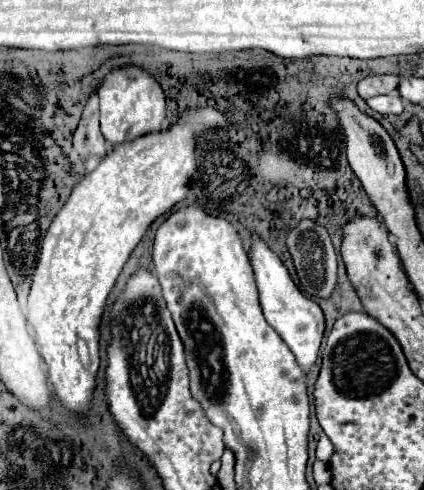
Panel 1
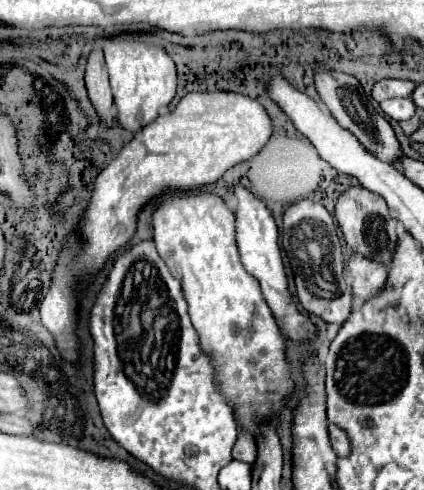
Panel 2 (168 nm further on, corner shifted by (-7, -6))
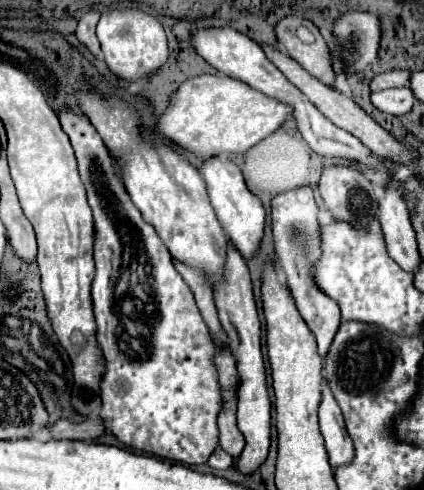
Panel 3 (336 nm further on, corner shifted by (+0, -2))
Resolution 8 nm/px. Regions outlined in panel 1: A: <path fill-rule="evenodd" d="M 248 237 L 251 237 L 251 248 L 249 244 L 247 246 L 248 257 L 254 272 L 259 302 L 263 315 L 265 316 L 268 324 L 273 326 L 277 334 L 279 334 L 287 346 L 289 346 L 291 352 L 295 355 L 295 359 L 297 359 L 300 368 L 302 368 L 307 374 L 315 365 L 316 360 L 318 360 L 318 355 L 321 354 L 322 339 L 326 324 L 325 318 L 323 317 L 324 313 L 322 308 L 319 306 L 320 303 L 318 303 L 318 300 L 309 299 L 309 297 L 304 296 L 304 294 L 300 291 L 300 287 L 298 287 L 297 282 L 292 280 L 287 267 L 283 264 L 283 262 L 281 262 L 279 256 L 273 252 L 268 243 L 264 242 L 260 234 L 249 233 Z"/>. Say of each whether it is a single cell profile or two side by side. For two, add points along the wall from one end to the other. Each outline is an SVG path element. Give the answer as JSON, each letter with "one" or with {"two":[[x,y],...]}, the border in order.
{"A":"one"}

